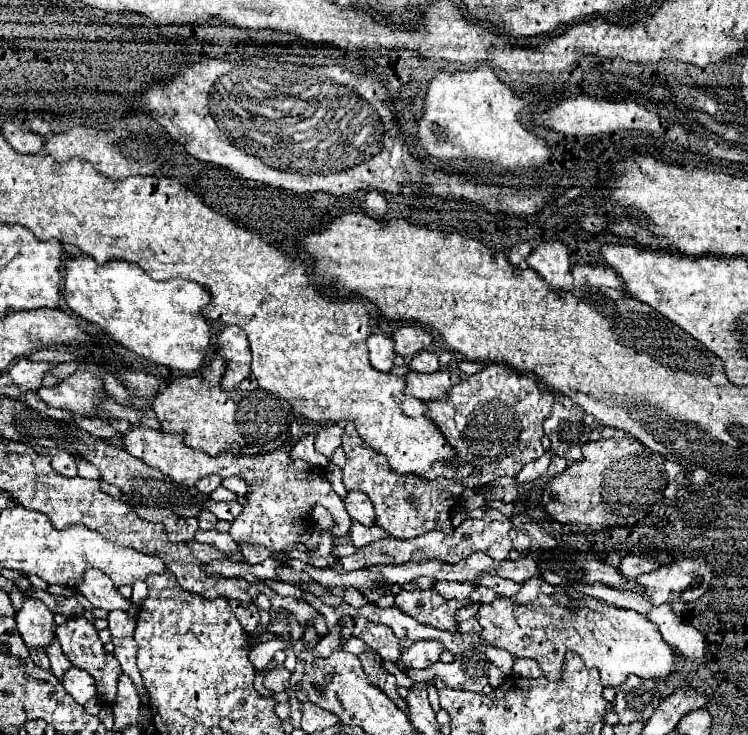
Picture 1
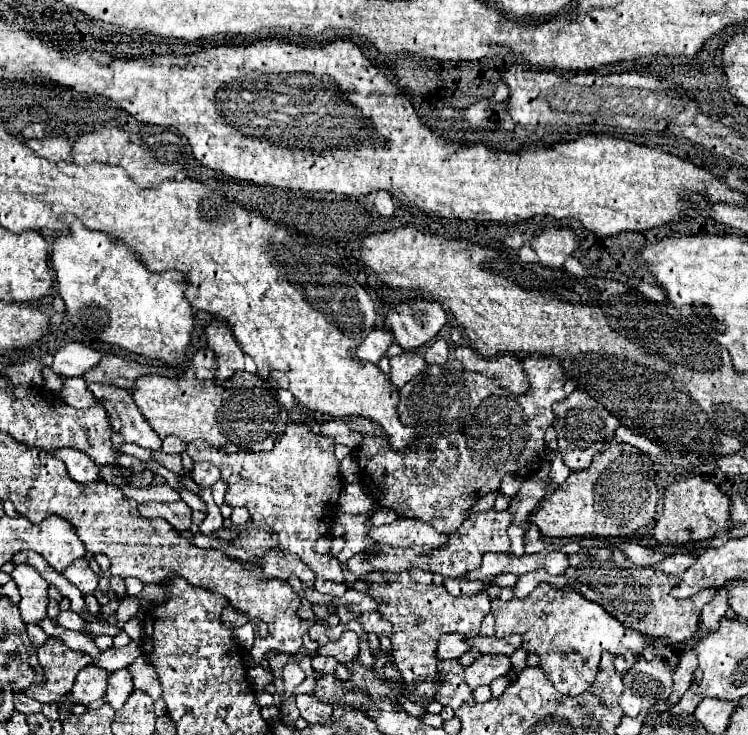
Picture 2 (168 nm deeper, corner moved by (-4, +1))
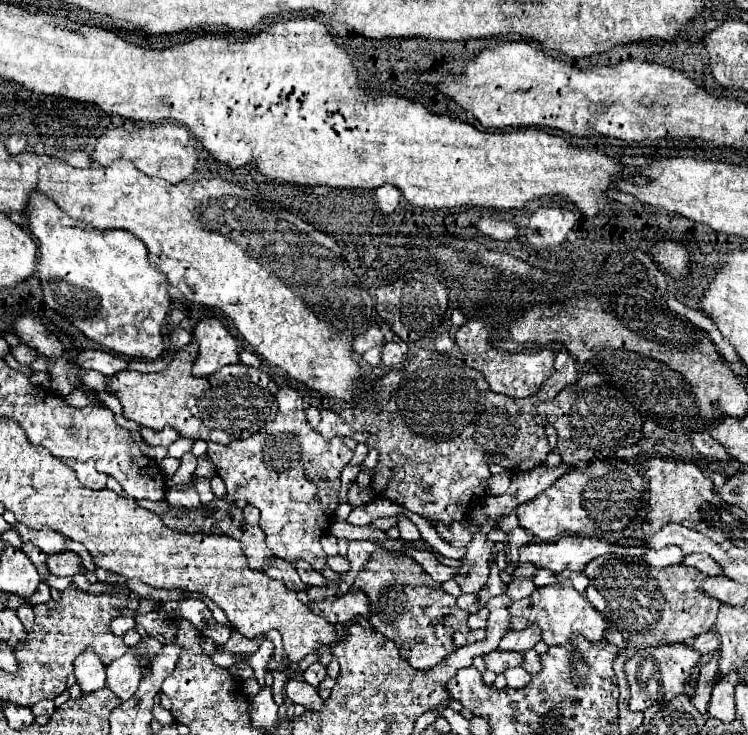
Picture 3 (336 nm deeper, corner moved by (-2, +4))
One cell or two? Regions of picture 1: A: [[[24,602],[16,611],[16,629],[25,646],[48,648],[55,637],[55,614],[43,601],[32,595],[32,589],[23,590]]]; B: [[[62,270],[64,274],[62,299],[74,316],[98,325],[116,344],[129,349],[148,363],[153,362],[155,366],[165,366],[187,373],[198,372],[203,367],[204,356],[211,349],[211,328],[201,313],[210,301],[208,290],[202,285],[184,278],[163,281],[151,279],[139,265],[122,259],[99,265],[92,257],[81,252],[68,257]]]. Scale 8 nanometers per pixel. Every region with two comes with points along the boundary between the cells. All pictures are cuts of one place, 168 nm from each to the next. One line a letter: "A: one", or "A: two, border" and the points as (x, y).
A: one
B: one

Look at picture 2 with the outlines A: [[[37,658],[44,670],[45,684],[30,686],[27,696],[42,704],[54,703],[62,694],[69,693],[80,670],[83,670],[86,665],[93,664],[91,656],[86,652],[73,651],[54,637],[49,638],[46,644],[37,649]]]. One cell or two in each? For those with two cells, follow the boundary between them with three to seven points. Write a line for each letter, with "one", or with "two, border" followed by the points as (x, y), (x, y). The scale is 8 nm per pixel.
A: one

